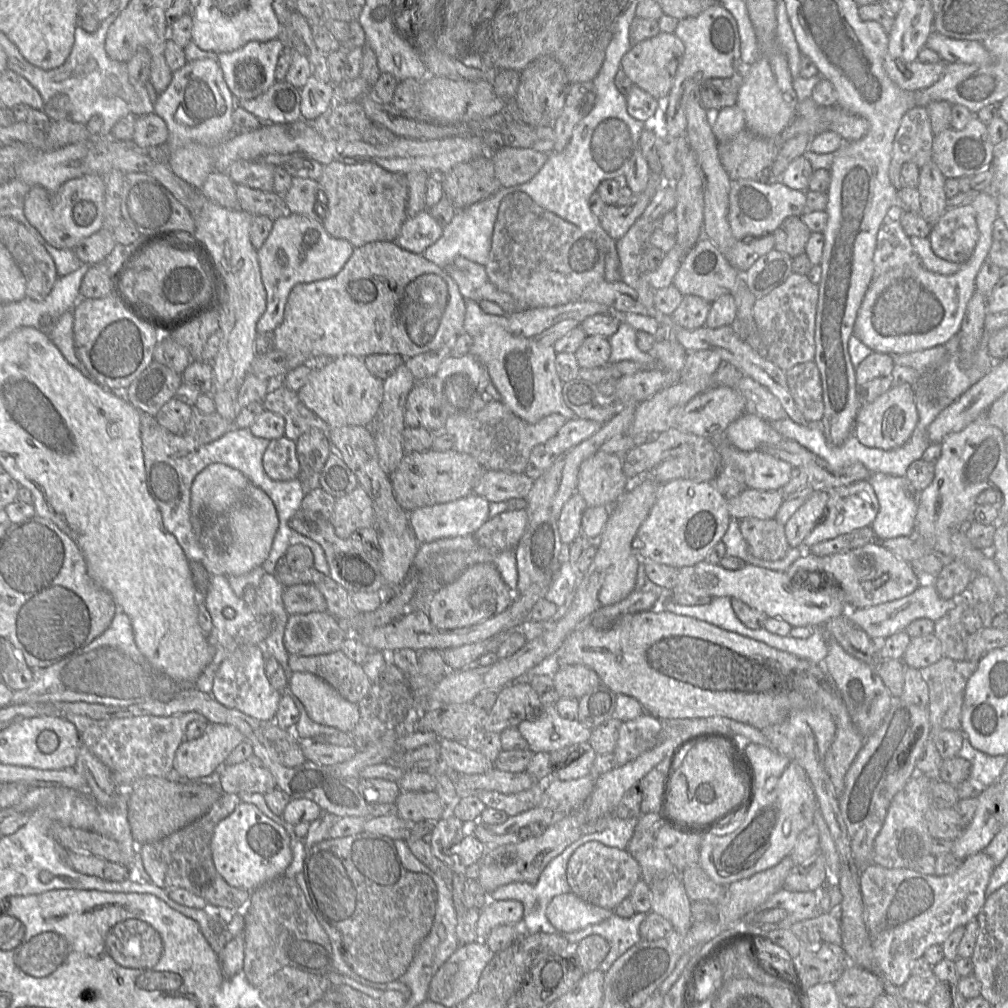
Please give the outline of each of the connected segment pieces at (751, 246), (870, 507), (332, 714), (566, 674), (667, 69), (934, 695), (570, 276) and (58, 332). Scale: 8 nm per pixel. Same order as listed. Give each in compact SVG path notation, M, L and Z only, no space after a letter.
M773 234L761 235L756 239L753 236L745 238L752 241L745 242L746 239L736 241L726 256L728 262L741 274L744 274L759 257L774 249Z
M867 480L856 481L827 491L828 501L825 516L805 538L802 546L804 551L819 542L836 538L856 529L871 526L879 511L877 496Z
M293 672L289 694L298 698L310 718L341 732L352 731L359 721L359 706L343 698L322 678L309 672Z
M580 664L560 666L553 682L560 698L577 700L601 683L594 670Z
M660 32L655 37L632 46L622 57L621 68L634 85L646 91L655 99L664 100L671 89L681 55L682 45L678 37L674 33Z
M943 656L936 663L920 669L929 689L929 720L933 729L962 731L961 710L968 679L976 671L977 661L956 661Z
M518 191L508 194L500 203L490 253L484 267L489 281L510 294L516 300L518 310L554 307L578 301L588 285L604 278L606 254L603 237L580 229L536 204L528 194Z
M72 310L64 312L59 317L49 337L70 365L80 371L84 377L93 380L75 354L73 323L74 317Z

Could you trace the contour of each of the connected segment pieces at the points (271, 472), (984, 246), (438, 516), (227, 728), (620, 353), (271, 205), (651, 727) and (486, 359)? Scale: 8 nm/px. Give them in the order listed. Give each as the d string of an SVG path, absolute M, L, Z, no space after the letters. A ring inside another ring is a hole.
M284 436L270 440L262 457L266 474L275 481L295 479L300 473L296 443Z
M989 190L980 191L972 205L979 230L979 240L970 259L960 270L952 275L941 275L921 266L904 266L892 269L873 279L862 299L854 323L853 334L872 351L886 354L914 352L945 344L952 337L957 337L966 307L975 288L977 274L986 261L993 240L993 224L998 218L996 195Z
M470 493L457 500L417 508L409 512L410 526L420 544L441 538L473 535L489 518L489 501Z
M209 723L199 738L182 741L175 754L173 772L181 781L198 781L203 776L219 771L228 755L244 740L244 735L233 725Z
M621 322L618 330L609 337L611 355L609 363L634 361L645 367L659 367L649 353L642 352L636 344L636 330L629 324Z
M236 185L236 195L240 209L252 216L267 216L272 220L290 213L282 195L264 192L245 185Z
M645 712L633 720L622 722L612 752L617 766L623 766L657 746L661 730L660 720Z
M466 299L463 332L473 339L471 354L488 370L489 376L501 395L501 401L519 418L536 423L552 413L561 414L567 420L575 413L562 397L563 382L556 367L556 352L553 346L543 346L532 338L516 336L508 330L508 316L485 313L478 302Z

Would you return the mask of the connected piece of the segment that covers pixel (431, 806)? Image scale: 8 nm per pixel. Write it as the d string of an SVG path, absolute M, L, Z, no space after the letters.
M403 791L396 800L397 814L408 823L440 820L449 809L436 791Z

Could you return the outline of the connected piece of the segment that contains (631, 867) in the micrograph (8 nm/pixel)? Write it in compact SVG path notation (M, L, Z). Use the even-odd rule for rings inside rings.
M589 841L579 846L571 855L566 874L571 892L590 904L614 910L629 897L633 887L641 879L641 868L626 849Z

